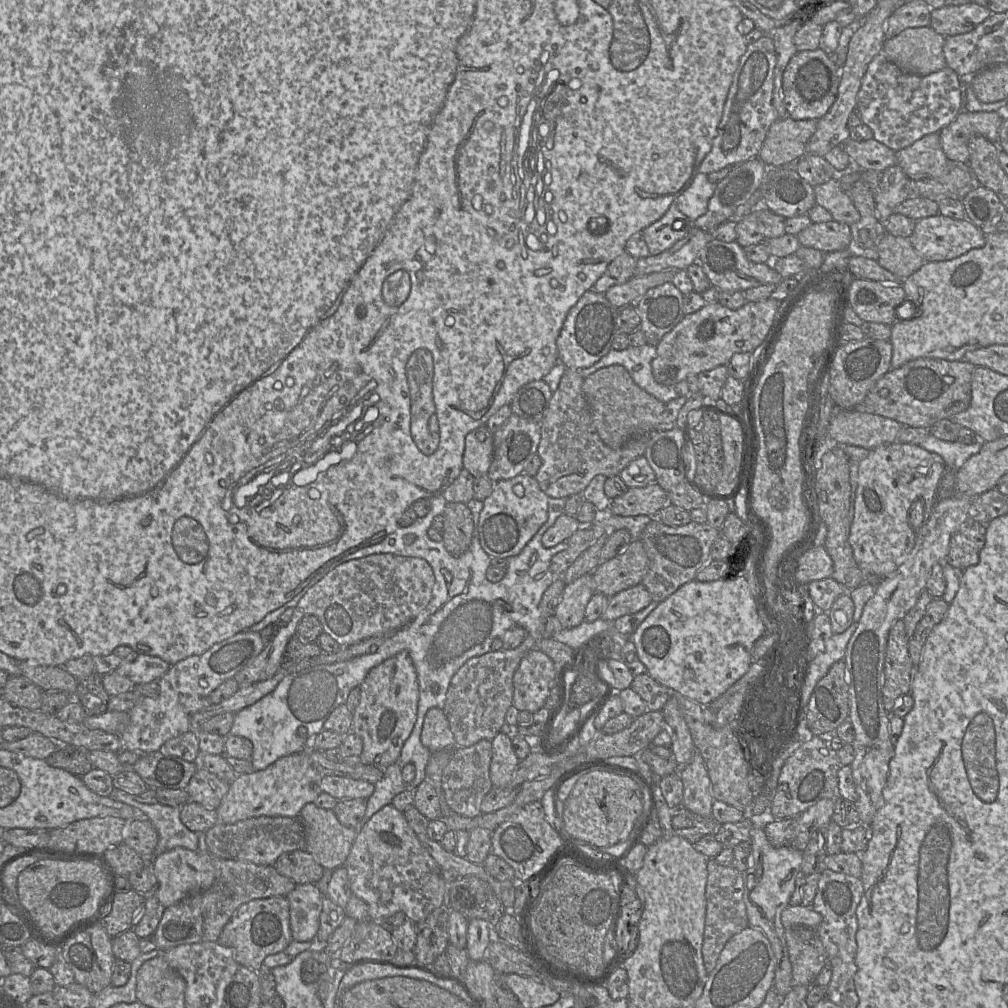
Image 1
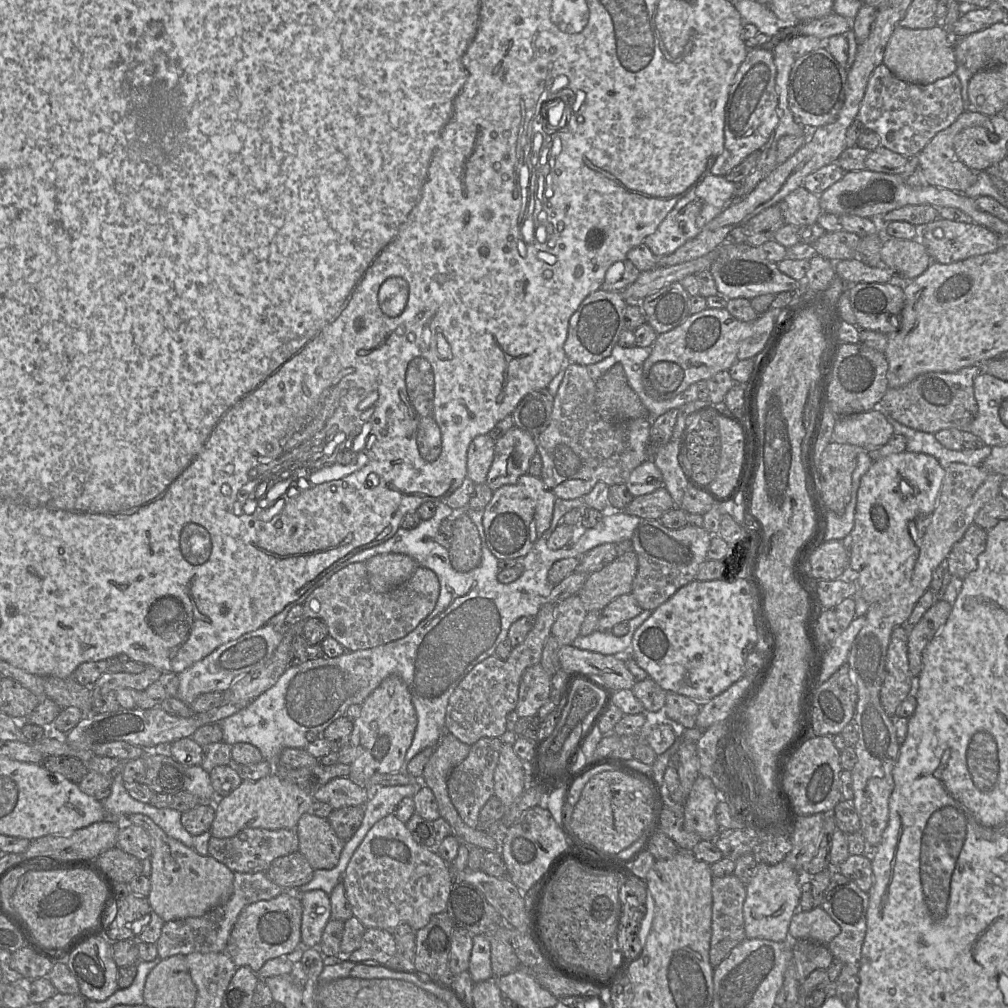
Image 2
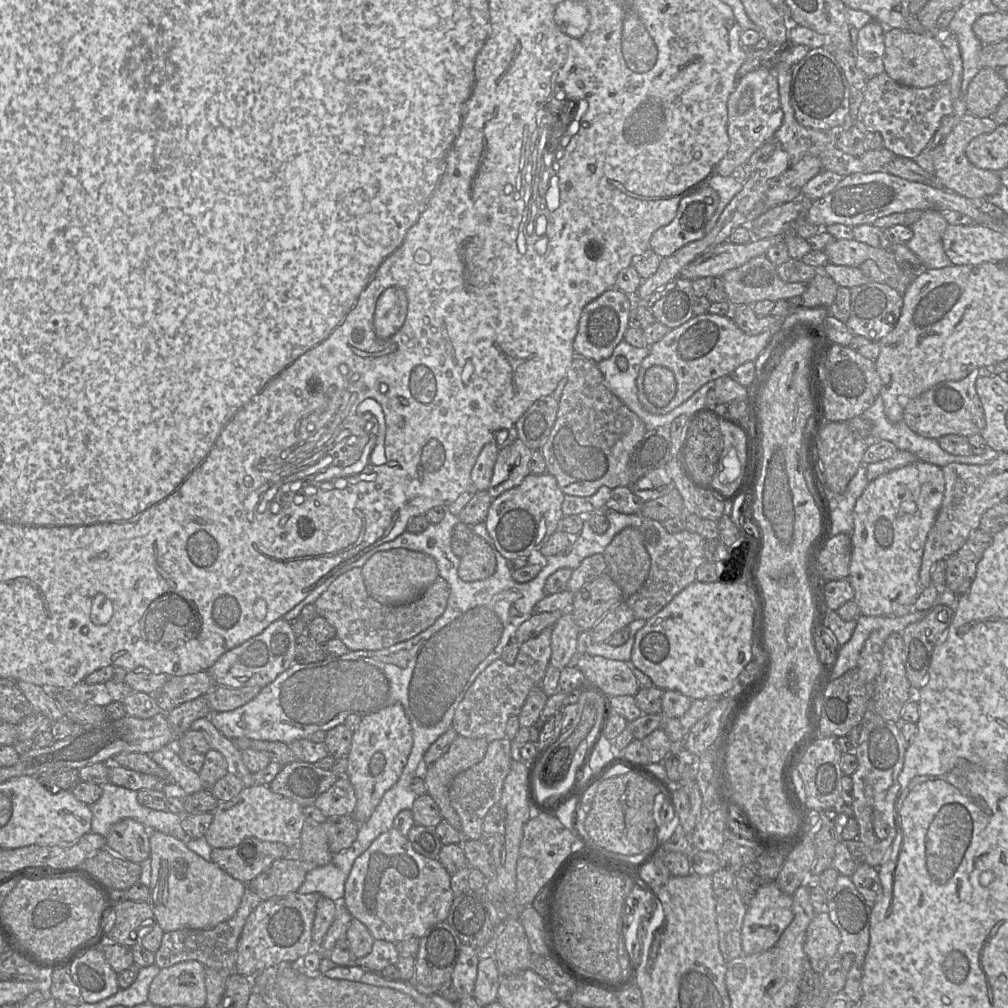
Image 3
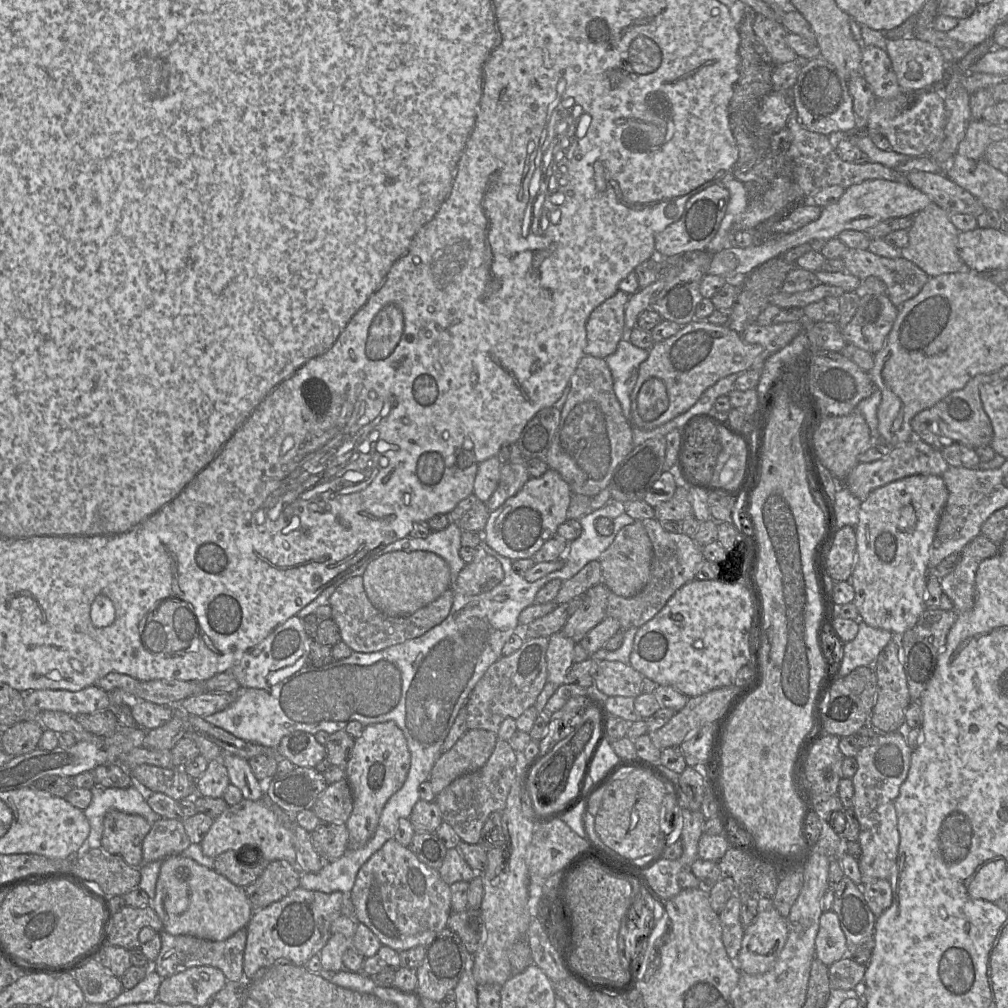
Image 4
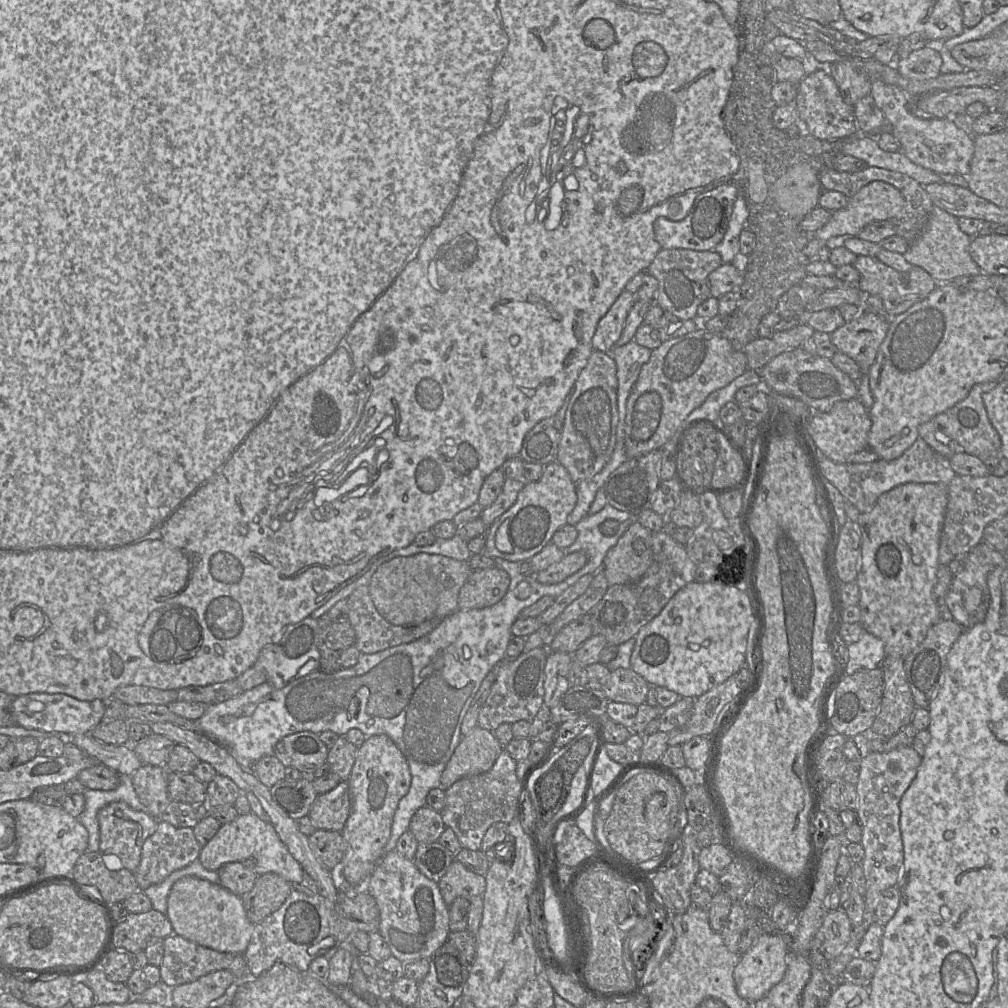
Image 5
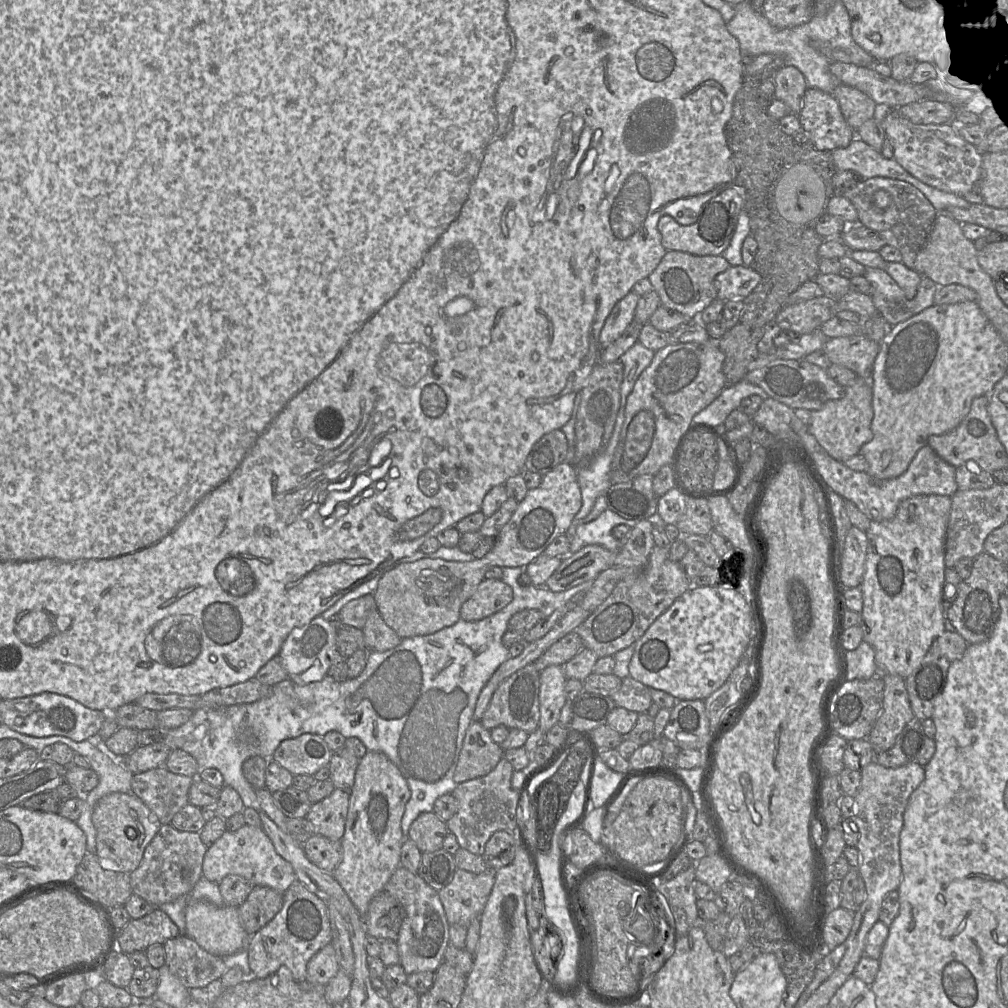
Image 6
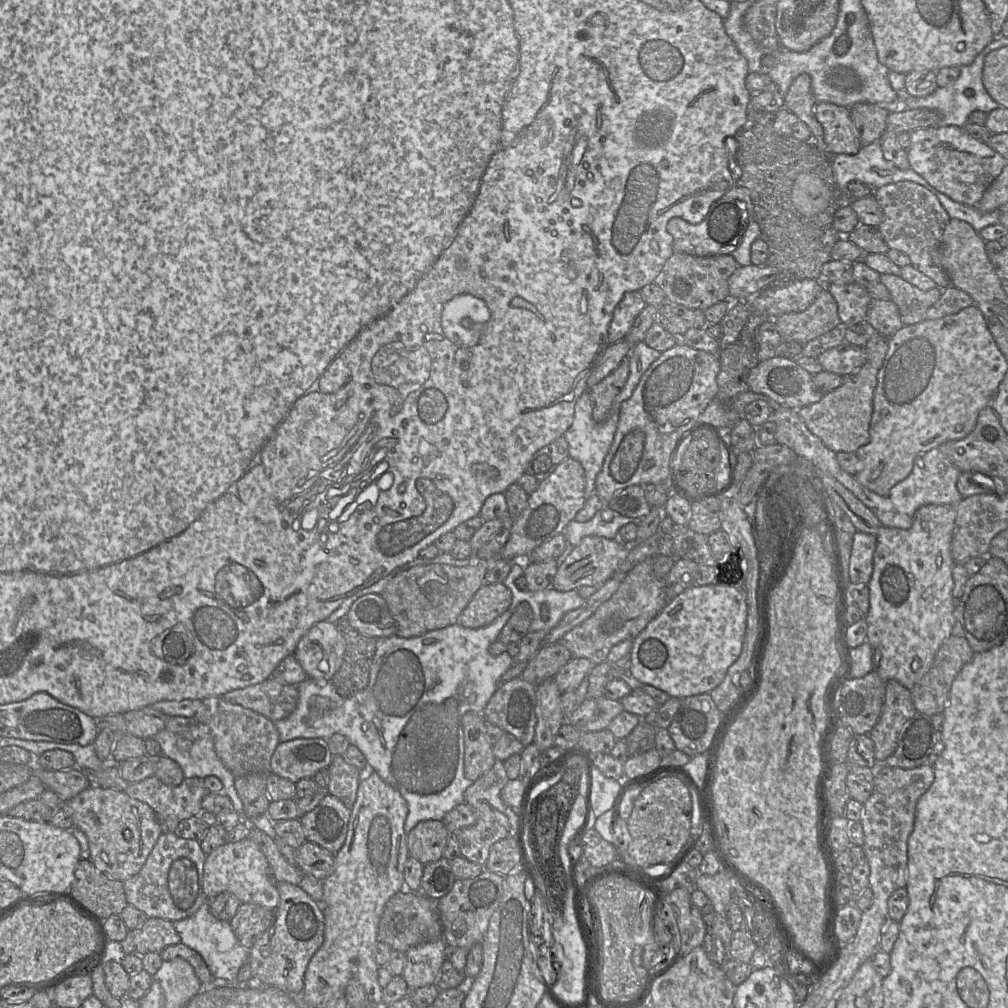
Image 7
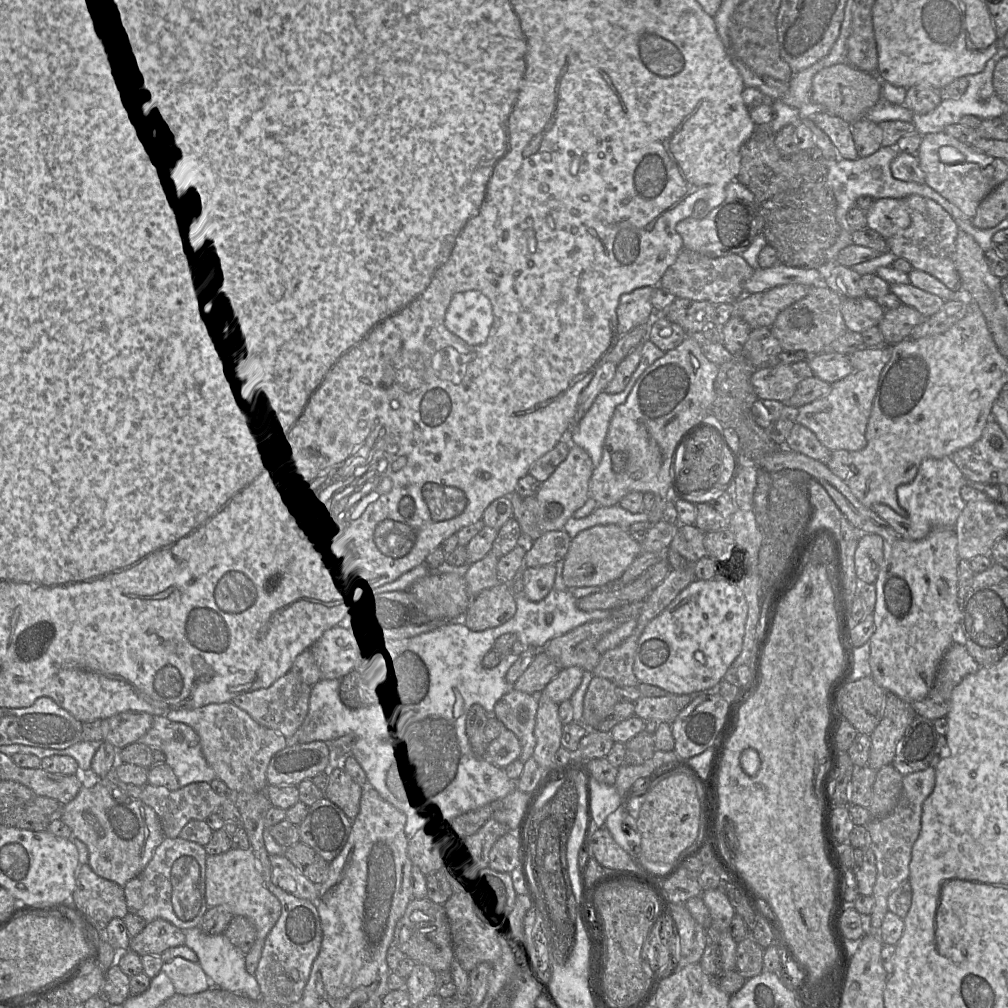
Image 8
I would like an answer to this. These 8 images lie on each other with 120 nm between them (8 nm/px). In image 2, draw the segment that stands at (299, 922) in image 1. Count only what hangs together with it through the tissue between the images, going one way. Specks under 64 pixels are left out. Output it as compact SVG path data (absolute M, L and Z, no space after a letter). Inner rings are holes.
M322 890L306 891L298 896L303 907L301 943L307 948L318 948L323 930L331 919L330 897Z

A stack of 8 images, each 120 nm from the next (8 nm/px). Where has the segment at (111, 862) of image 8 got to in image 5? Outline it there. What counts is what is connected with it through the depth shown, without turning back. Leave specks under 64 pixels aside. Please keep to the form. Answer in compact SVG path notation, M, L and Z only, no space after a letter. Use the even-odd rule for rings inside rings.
M111 802L98 812L98 822L100 852L117 856L123 867L134 873L141 862L142 846L145 840L155 832L158 820L147 811L132 809L125 802Z

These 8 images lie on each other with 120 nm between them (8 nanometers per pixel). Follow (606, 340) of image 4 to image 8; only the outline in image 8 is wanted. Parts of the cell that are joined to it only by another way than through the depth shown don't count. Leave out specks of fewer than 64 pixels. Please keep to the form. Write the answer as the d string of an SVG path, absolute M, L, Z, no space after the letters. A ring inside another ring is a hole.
M641 287L624 293L616 309L618 330L621 335L640 325L649 325L655 311L651 304L654 287Z

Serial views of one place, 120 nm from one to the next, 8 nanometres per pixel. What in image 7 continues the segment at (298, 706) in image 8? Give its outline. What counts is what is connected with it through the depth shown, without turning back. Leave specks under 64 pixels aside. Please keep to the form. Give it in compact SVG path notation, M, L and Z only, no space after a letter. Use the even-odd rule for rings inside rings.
M272 677L245 688L231 690L222 695L226 701L251 709L271 721L288 717L299 699L297 685Z

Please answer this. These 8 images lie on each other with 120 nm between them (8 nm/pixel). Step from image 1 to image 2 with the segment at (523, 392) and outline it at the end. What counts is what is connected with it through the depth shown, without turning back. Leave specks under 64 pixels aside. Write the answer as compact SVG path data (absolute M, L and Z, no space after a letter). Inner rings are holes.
M544 388L527 394L512 412L511 416L514 420L514 426L527 432L533 438L535 438L536 448L538 436L547 428L550 422L553 403L554 397L549 393L547 388Z

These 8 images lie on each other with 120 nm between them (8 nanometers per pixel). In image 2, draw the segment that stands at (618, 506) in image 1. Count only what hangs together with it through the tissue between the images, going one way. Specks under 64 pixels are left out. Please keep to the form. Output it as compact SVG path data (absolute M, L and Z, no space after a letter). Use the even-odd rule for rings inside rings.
M661 487L652 493L634 497L623 512L642 519L659 520L665 512L673 507L675 504L671 495L665 487Z

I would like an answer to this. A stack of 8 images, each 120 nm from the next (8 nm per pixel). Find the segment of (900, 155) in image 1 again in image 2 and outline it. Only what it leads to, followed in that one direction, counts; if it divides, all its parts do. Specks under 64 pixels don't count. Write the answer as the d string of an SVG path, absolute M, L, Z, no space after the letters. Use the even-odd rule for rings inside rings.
M964 112L952 125L937 133L917 154L919 165L929 185L946 188L955 192L964 192L976 183L979 171L974 171L962 163L954 150L955 137L962 130L970 127L984 127L987 129L988 134L994 132L990 117L976 112Z

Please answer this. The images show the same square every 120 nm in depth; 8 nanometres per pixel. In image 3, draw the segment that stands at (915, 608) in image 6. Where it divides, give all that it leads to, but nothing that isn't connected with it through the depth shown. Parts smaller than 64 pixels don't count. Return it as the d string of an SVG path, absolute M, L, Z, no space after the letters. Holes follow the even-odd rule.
M917 461L869 481L857 499L853 510L854 528L850 535L852 551L848 581L855 592L853 600L862 615L900 617L914 610L914 604L922 592L919 571L924 546L941 507L944 491L942 468L935 464ZM903 501L914 502L915 512L903 512L901 509Z

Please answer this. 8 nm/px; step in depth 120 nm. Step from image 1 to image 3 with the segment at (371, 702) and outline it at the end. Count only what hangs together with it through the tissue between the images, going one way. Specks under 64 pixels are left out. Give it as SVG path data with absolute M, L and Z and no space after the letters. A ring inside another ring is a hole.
M395 703L362 717L359 727L353 732L346 771L356 794L353 817L359 825L368 821L384 793L399 780L412 744L412 727L401 704Z

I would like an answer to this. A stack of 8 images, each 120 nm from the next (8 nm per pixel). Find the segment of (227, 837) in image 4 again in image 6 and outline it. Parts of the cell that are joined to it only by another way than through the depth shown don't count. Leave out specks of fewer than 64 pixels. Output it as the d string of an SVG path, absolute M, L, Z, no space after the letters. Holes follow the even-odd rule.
M248 824L236 831L225 831L207 849L202 874L207 880L218 884L227 875L239 875L247 879L253 886L267 886L283 894L296 881L292 865L276 852L271 839L263 828Z

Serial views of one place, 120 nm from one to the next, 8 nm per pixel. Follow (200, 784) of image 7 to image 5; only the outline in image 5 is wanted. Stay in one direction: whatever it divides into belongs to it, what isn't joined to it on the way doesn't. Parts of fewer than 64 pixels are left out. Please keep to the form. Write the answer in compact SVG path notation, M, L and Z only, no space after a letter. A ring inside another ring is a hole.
M142 765L131 776L134 790L152 817L160 820L171 798L168 793L169 771L165 766Z

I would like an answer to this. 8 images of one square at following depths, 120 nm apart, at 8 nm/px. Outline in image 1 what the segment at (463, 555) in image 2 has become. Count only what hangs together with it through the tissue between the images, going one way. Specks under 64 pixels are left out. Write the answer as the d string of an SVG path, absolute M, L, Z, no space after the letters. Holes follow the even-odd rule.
M447 502L443 513L445 518L442 541L453 556L464 554L472 541L474 524L470 509L464 503Z

